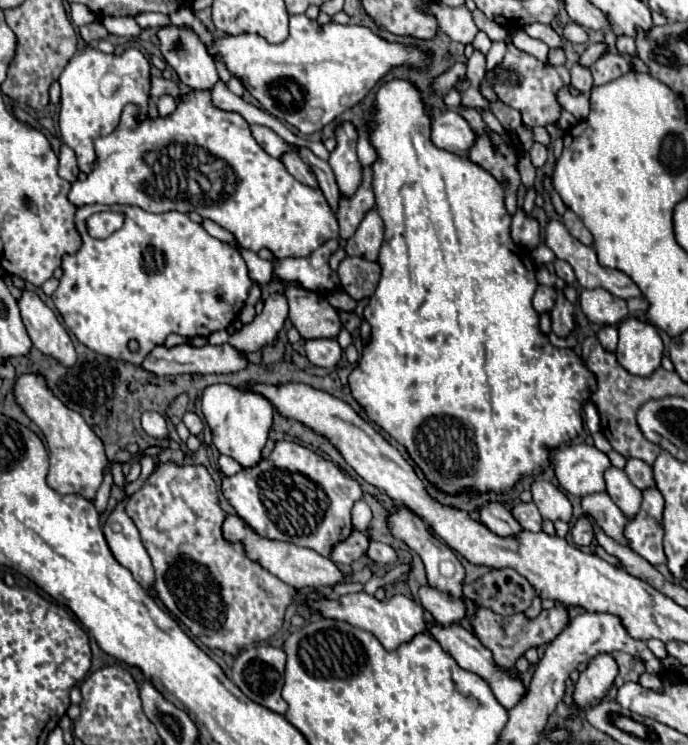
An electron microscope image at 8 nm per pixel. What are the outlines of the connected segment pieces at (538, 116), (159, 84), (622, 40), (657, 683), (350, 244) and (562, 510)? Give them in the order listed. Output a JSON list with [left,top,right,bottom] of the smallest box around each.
[[494,44,562,126],[150,76,184,102],[616,36,636,58],[640,674,664,692],[346,210,384,260],[530,480,572,522]]

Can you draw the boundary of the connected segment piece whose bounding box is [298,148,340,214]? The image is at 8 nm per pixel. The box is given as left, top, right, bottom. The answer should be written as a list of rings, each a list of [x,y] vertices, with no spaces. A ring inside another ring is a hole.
[[[300,148],[300,150],[298,150],[298,156],[300,156],[300,158],[312,168],[312,172],[316,174],[318,184],[320,184],[320,190],[322,190],[324,198],[328,200],[332,212],[336,214],[336,202],[340,200],[340,192],[338,192],[338,186],[336,186],[336,180],[334,180],[332,168],[328,166],[328,162],[320,160],[318,156],[314,156],[308,148]]]

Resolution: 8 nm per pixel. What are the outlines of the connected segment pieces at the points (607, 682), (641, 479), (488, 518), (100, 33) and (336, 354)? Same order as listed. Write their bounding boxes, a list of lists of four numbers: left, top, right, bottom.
[[574,654,618,708],[624,458,654,490],[478,502,522,536],[78,22,108,42],[304,338,342,366]]

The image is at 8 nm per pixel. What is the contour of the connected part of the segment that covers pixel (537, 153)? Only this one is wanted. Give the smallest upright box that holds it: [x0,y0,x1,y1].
[528,144,546,168]

